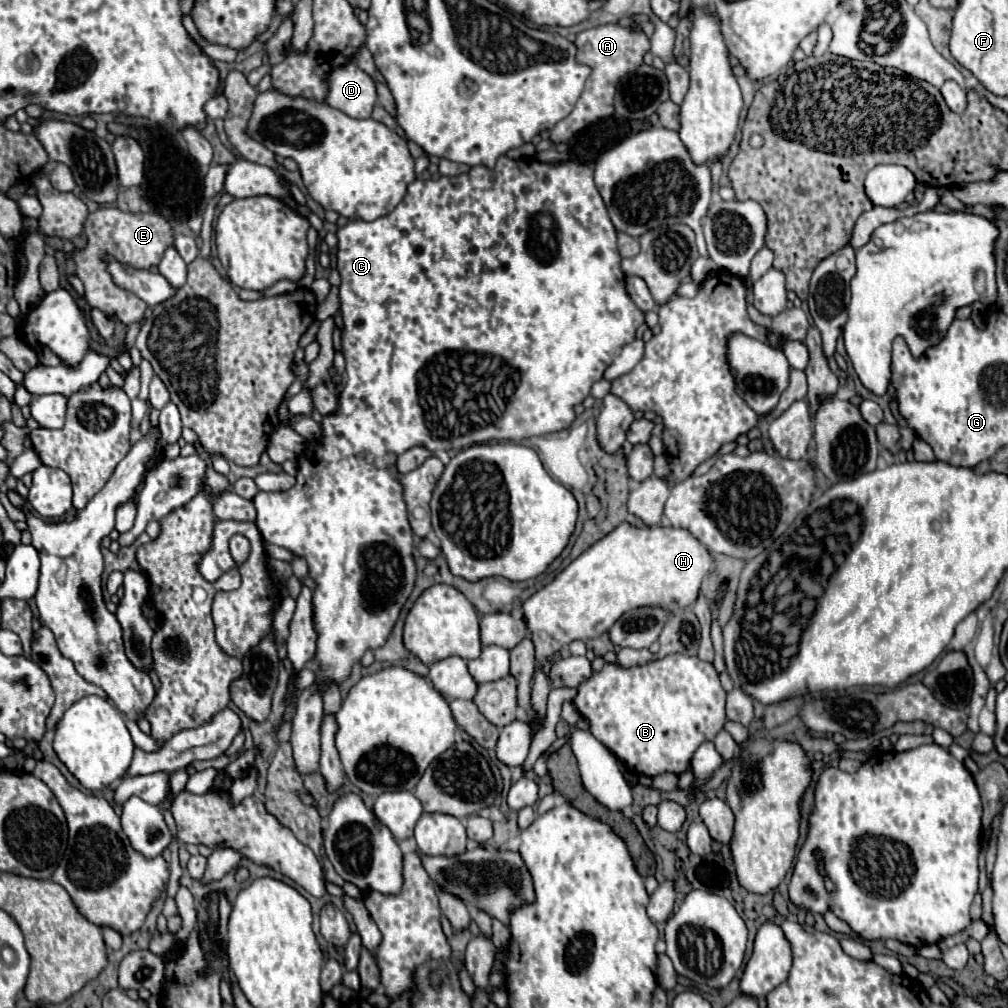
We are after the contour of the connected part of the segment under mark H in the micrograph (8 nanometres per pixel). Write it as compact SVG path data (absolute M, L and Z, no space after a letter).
M623 522L611 534L607 534L589 550L585 550L577 560L573 560L551 584L543 586L529 600L525 600L523 602L525 620L529 630L533 632L533 642L537 650L537 670L531 686L531 704L539 712L539 716L545 716L547 694L551 690L545 674L541 672L541 664L549 656L553 656L557 650L561 650L561 646L573 640L589 640L601 636L627 610L635 610L641 606L659 606L659 608L667 608L667 612L673 614L681 608L695 604L701 584L711 572L711 568L713 568L711 552L687 528L673 528L673 526L637 528L629 522Z

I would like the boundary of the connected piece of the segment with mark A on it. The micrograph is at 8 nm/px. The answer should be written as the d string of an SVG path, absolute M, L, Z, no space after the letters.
M617 22L615 24L601 24L601 26L579 32L577 40L575 40L575 46L577 46L577 62L589 66L591 76L587 78L585 90L579 96L579 100L577 100L575 108L571 110L571 114L567 118L563 118L551 130L551 140L555 144L569 142L577 132L581 132L589 124L613 116L613 110L615 110L613 108L613 96L615 96L615 86L619 84L619 78L623 78L623 74L629 74L631 70L635 70L635 66L641 66L643 56L651 48L649 38L643 30L639 30L635 26L619 26Z

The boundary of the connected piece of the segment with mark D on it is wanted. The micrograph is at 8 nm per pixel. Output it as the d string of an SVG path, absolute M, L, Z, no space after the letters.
M345 64L329 76L327 104L345 112L351 118L371 118L377 102L377 84L373 76L357 64Z

